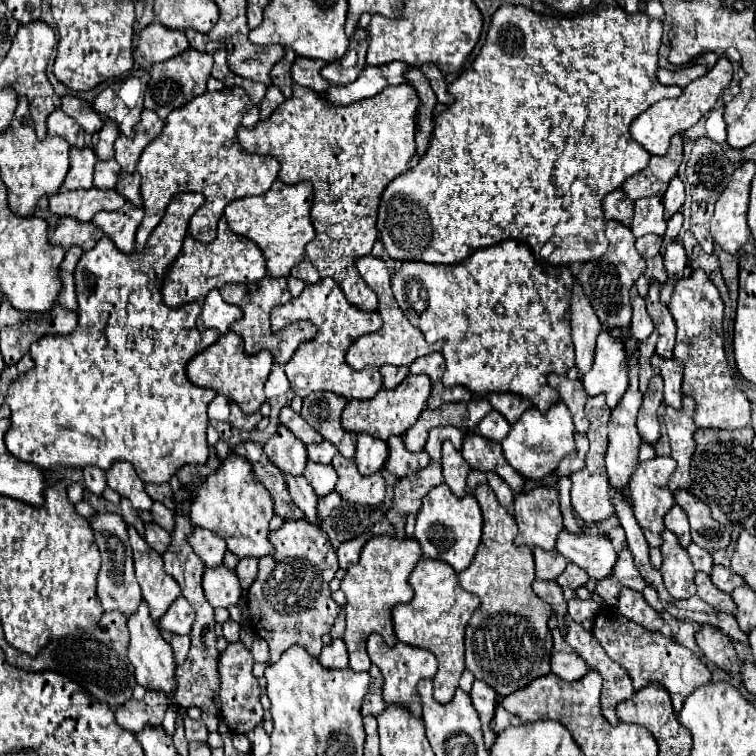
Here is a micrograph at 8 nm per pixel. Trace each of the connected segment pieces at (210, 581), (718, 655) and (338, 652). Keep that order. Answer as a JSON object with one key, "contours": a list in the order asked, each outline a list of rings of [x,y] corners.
{"contours":[[[[214,566],[204,572],[204,594],[214,608],[228,608],[230,604],[238,604],[242,588],[234,570],[222,566]]],[[[700,626],[696,632],[696,644],[704,652],[704,656],[714,662],[718,668],[726,672],[738,672],[740,662],[736,656],[736,650],[732,646],[732,640],[728,638],[726,644],[726,634],[722,630],[714,630],[714,626]]],[[[336,638],[330,644],[326,644],[318,660],[326,668],[348,668],[348,654],[346,654],[346,644],[342,642],[342,638]]]]}

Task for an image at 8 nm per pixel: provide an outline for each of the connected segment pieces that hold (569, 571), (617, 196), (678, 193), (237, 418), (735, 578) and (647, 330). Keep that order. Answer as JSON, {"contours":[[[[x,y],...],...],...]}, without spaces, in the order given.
{"contours":[[[[568,562],[566,570],[562,576],[558,576],[556,580],[560,586],[570,586],[570,588],[578,588],[578,586],[584,586],[588,582],[588,574],[580,568],[580,566],[574,566],[572,562]]],[[[620,188],[614,190],[614,192],[610,192],[610,194],[604,198],[602,208],[604,208],[604,218],[606,218],[606,220],[618,220],[618,222],[622,222],[624,226],[630,226],[634,202],[632,202]]],[[[678,176],[668,184],[668,190],[666,190],[662,200],[664,200],[664,208],[666,208],[666,220],[672,214],[682,210],[682,204],[684,204],[684,182]]],[[[230,404],[230,424],[234,424],[236,428],[240,428],[240,430],[254,430],[256,428],[256,424],[262,420],[262,414],[260,412],[254,412],[254,414],[244,414],[242,410],[240,410],[240,406],[238,404]]],[[[714,564],[714,570],[712,570],[710,578],[712,578],[714,586],[718,586],[722,592],[728,592],[728,594],[730,594],[736,586],[742,586],[742,584],[744,584],[744,580],[742,580],[734,570],[724,568],[724,566],[720,566],[720,564]]],[[[632,294],[632,324],[630,324],[630,332],[644,342],[652,332],[654,332],[654,322],[646,312],[646,302],[640,294]]]]}

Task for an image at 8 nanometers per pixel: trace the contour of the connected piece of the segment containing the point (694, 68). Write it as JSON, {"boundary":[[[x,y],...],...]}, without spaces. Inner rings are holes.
{"boundary":[[[690,64],[690,66],[682,66],[682,68],[674,68],[674,70],[660,68],[658,80],[660,80],[660,84],[666,84],[666,86],[678,84],[680,88],[686,88],[692,80],[704,76],[706,72],[708,72],[708,68],[702,64]]]}

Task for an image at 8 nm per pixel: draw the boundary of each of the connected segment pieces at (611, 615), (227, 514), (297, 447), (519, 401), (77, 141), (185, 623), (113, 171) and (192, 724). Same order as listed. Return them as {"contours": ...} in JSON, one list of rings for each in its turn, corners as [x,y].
{"contours":[[[[604,606],[596,614],[592,634],[602,644],[606,654],[612,660],[616,660],[630,674],[630,678],[634,682],[634,690],[640,690],[650,682],[662,684],[672,696],[672,704],[674,704],[676,714],[680,712],[680,708],[684,704],[684,698],[694,688],[698,688],[700,684],[710,682],[710,678],[712,678],[706,664],[692,650],[678,644],[674,638],[666,638],[662,632],[650,632],[644,626],[638,626],[636,622],[630,622],[628,618],[622,618],[622,614],[618,614],[610,606]]],[[[228,454],[222,466],[198,488],[190,510],[206,510],[206,528],[220,534],[226,540],[228,550],[238,558],[262,558],[272,552],[272,544],[268,540],[268,522],[274,516],[272,498],[266,486],[254,478],[250,462],[246,462],[242,456]]],[[[278,426],[278,432],[264,444],[264,452],[282,470],[282,474],[290,476],[302,476],[308,456],[306,456],[306,446],[304,442],[298,442],[290,430],[284,426]]],[[[488,394],[486,396],[494,410],[498,410],[510,424],[514,424],[526,408],[532,406],[532,402],[526,402],[526,398],[518,398],[518,394]]],[[[56,106],[56,110],[48,118],[48,134],[62,136],[64,140],[70,142],[70,146],[78,146],[78,148],[86,146],[86,136],[82,126],[78,126],[78,122],[74,122],[68,114],[62,114],[60,106]]],[[[182,596],[176,598],[170,604],[168,612],[160,618],[160,626],[174,634],[190,634],[192,622],[194,622],[194,608]]],[[[114,158],[112,160],[98,160],[96,168],[94,168],[94,186],[104,188],[104,190],[114,188],[118,174],[120,174],[120,166]]],[[[184,716],[184,730],[186,730],[186,738],[190,742],[206,742],[206,738],[208,738],[208,730],[202,720],[192,720],[192,718]]]]}

